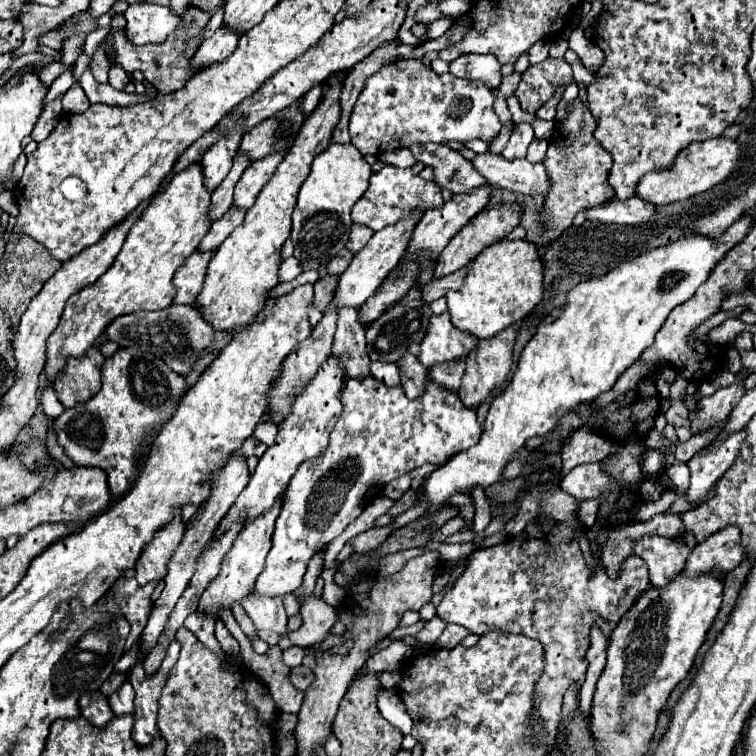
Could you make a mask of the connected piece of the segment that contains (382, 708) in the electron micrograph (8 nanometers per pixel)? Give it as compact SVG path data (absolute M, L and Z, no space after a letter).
M381 690L381 692L377 694L377 708L379 708L379 712L381 712L393 726L397 726L399 730L403 730L403 734L409 734L409 732L411 732L413 722L411 722L411 718L407 716L401 698L399 698L395 692L391 692L391 690Z

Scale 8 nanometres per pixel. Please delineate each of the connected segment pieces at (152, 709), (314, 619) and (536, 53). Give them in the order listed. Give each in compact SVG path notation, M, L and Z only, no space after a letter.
M173 640L169 650L167 650L167 654L165 654L165 660L163 660L161 668L155 674L151 674L151 676L145 674L143 664L137 664L129 672L129 682L135 688L133 740L137 744L147 746L147 744L151 744L159 736L159 730L157 730L157 706L159 704L157 702L159 702L159 694L161 694L163 682L167 680L169 670L177 662L179 650L181 650L179 642Z
M309 594L303 600L299 600L303 624L297 632L287 634L279 640L279 646L285 650L289 646L311 646L319 644L329 636L331 626L335 624L335 608L323 602L323 598Z
M539 40L529 49L529 64L534 65L542 62L549 56L550 42Z

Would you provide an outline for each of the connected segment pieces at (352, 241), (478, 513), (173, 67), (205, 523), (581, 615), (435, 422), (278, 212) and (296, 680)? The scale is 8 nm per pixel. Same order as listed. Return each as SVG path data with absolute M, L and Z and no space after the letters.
M353 224L353 226L351 226L349 240L347 240L347 248L355 254L355 252L359 252L359 250L367 244L367 240L369 240L371 236L373 236L373 230L371 230L371 228L361 226L361 224Z
M481 486L471 490L473 496L473 506L475 506L475 520L473 520L473 530L481 532L487 528L487 524L491 522L491 504L487 500L487 496L483 494Z
M191 6L187 10L187 14L181 14L181 24L167 36L167 40L159 46L149 44L149 46L137 46L131 40L127 40L125 30L117 30L111 38L109 38L109 46L111 46L111 64L119 64L125 72L135 72L139 70L145 80L155 86L161 94L171 94L177 92L179 88L185 86L185 82L195 74L193 66L191 66L191 58L195 56L195 52L199 50L203 38L201 38L201 30L203 26L207 26L207 22L211 20L211 14L201 10L199 6Z
M231 452L229 458L225 458L221 470L215 474L213 482L211 484L211 492L209 496L201 502L201 512L195 514L193 518L189 518L185 522L185 534L183 534L183 540L181 544L177 546L177 550L173 552L171 560L169 560L169 572L165 576L165 590L161 592L161 596L153 602L153 610L151 610L151 616L149 616L149 622L141 634L141 648L143 650L149 650L151 646L155 646L159 634L163 632L163 626L175 606L175 602L179 600L179 594L183 594L183 590L187 588L187 582L191 580L191 574L195 574L195 560L197 556L201 554L203 546L209 542L209 538L213 536L213 530L219 526L219 522L223 520L223 516L227 514L227 510L233 506L235 498L241 494L241 490L247 486L249 482L249 468L247 468L247 460L243 456L239 456L237 452Z
M553 518L527 522L519 536L519 548L475 550L461 578L437 606L437 616L441 616L441 620L461 624L471 634L483 636L495 630L523 634L543 644L545 670L535 684L535 716L539 716L543 724L541 742L547 750L555 748L559 736L565 692L573 684L579 688L585 682L589 666L585 652L591 644L591 626L597 624L609 640L617 622L649 586L647 564L635 554L621 564L617 580L607 576L601 562L591 570L579 548L577 534L579 532L569 522L557 522Z
M373 376L349 378L341 400L343 400L343 412L331 432L327 450L317 458L305 460L287 486L283 508L275 524L273 546L267 554L265 570L259 574L255 584L255 590L261 594L277 596L277 594L295 592L303 584L309 558L315 552L323 550L365 510L369 502L369 492L373 500L379 494L379 486L385 486L387 482L401 478L413 468L419 468L429 462L437 466L445 464L457 452L475 446L475 442L479 442L483 432L481 424L477 422L475 408L467 408L459 400L457 392L443 388L433 378L427 378L425 392L417 400L409 400L401 386L385 386Z
M329 80L329 88L317 110L305 120L303 130L299 132L295 144L289 148L285 160L277 166L271 180L259 192L255 204L247 210L247 216L241 226L237 226L225 242L217 248L215 256L209 262L203 290L195 298L195 308L203 320L215 330L231 334L239 326L247 326L257 318L267 302L271 288L279 284L279 266L283 262L281 248L291 234L291 212L297 202L297 192L305 178L309 176L311 162L331 144L331 132L339 122L339 82Z
M295 666L295 668L291 668L289 678L291 678L291 684L297 690L305 692L311 686L311 682L313 682L313 670L307 668L307 666Z

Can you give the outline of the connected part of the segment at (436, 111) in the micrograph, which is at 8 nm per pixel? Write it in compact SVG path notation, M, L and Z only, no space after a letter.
M397 60L393 64L383 66L383 70L377 70L373 76L367 78L359 94L359 102L355 102L355 108L351 112L351 120L349 120L351 142L357 146L357 150L363 156L367 154L379 156L385 150L409 148L411 144L419 144L419 142L441 144L447 140L465 142L471 138L481 138L483 142L491 144L501 130L501 122L493 110L493 98L495 98L493 92L481 82L459 80L449 72L437 76L421 60Z

